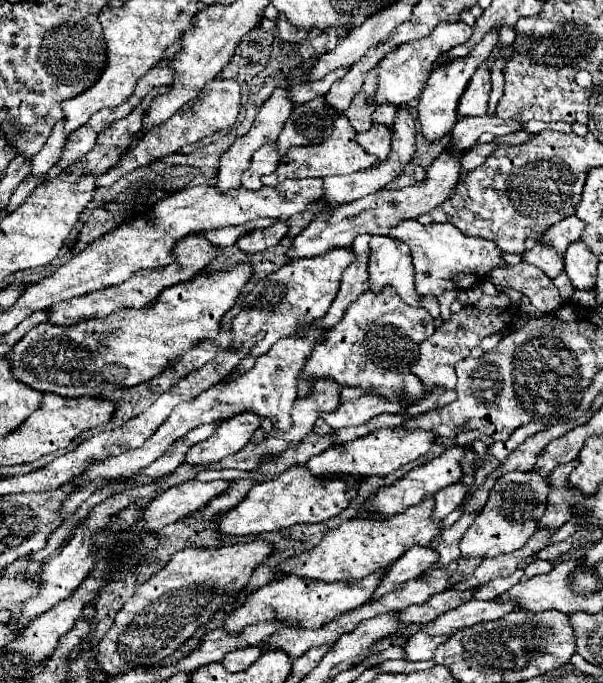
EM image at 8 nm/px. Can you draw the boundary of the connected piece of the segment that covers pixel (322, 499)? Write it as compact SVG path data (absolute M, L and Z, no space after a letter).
M292 467L292 471L284 471L280 479L272 479L268 483L258 483L256 487L252 487L252 491L248 491L240 505L220 517L216 533L220 537L244 537L286 529L296 523L328 521L348 507L348 503L356 497L356 487L358 481L352 477L316 479L308 475L306 467Z

